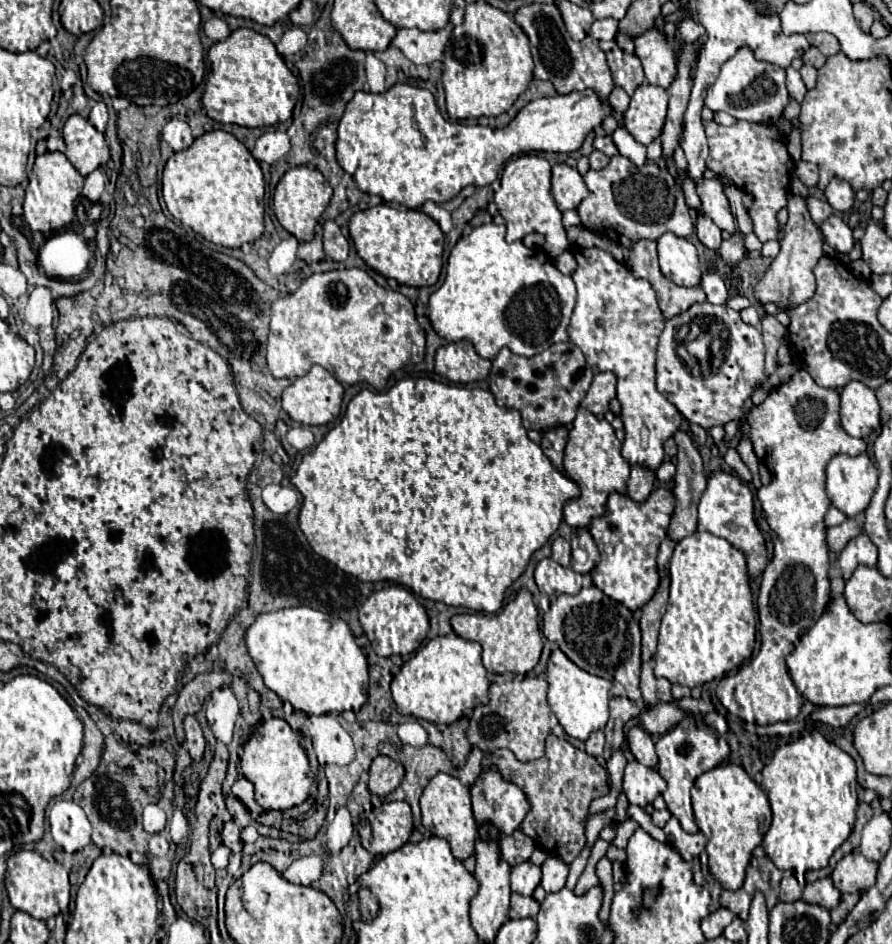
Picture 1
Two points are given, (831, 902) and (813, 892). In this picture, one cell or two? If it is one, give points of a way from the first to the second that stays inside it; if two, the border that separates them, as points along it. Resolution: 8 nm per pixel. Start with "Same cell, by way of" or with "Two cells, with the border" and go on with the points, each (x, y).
Same cell, by way of (821, 886)

